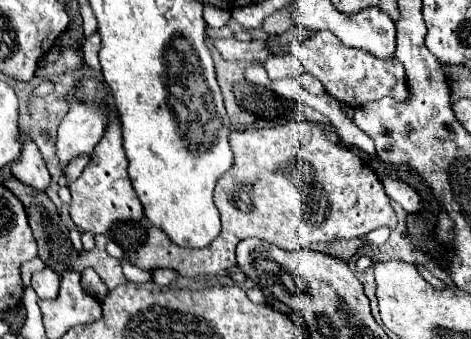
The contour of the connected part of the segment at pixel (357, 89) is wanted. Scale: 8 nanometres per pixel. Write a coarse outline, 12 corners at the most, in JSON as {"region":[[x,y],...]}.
{"region":[[331,32],[293,44],[305,72],[357,108],[409,98],[405,68]]}

